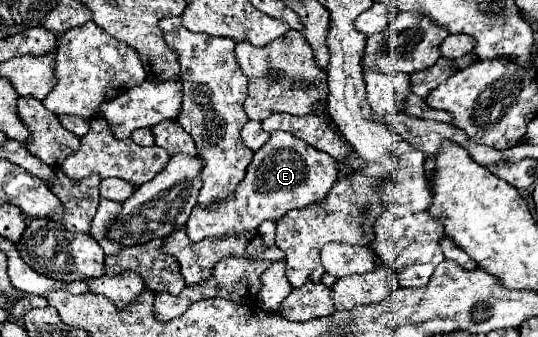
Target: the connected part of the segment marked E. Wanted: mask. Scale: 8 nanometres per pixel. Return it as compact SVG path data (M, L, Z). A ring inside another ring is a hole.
M274 132L270 134L270 140L254 154L246 168L244 180L238 184L230 198L214 202L206 208L194 206L184 226L186 234L192 242L200 242L204 238L242 236L256 232L258 226L266 220L276 222L294 208L304 208L322 200L336 180L338 170L332 156L308 146L288 132Z

